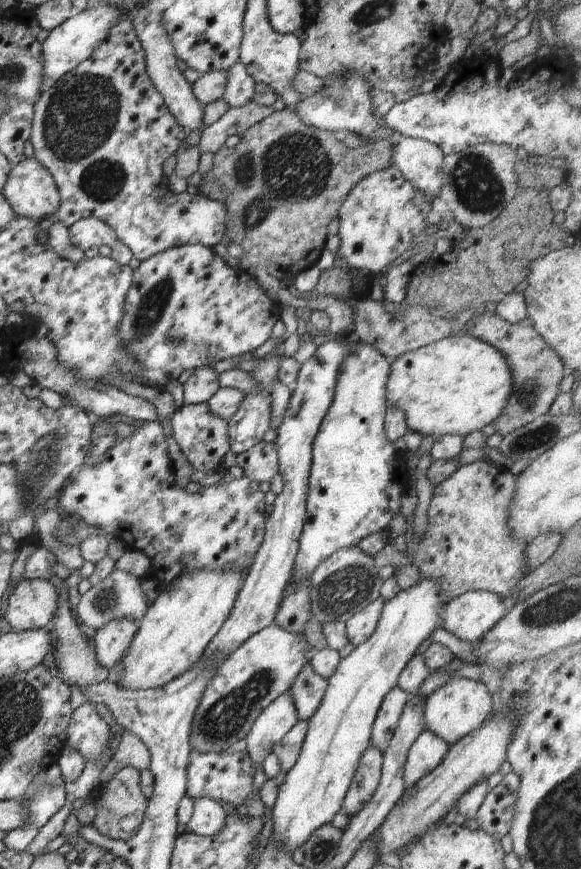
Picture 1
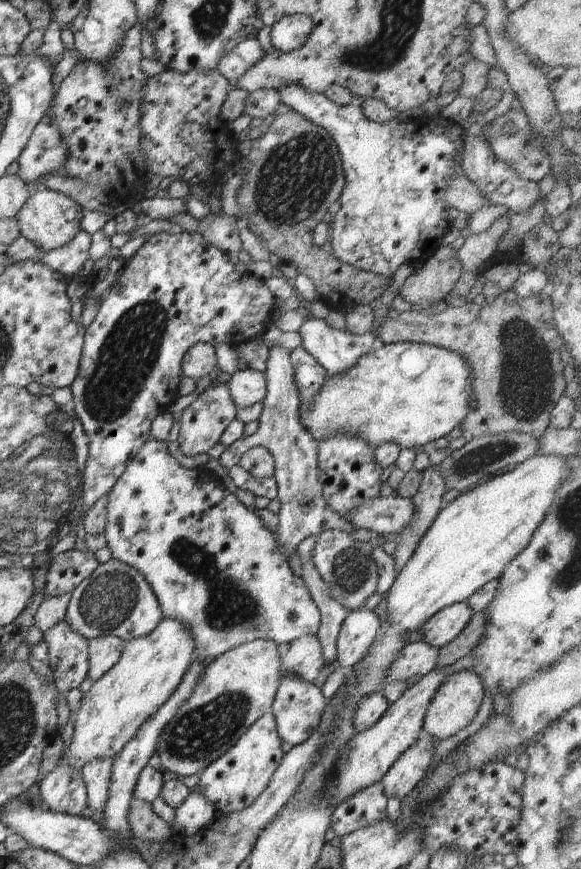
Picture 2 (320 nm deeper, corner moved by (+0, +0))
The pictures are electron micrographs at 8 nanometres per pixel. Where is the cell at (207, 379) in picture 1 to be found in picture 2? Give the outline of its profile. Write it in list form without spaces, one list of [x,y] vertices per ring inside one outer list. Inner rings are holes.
[[[198,342],[194,344],[182,360],[182,373],[196,382],[209,374],[217,367],[215,348],[210,344]]]

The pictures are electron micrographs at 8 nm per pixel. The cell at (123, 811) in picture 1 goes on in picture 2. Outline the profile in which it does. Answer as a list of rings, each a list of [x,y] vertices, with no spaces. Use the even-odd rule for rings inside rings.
[[[132,799],[128,822],[132,828],[132,835],[142,842],[167,842],[171,831],[169,824],[154,813],[150,803],[139,799]]]

